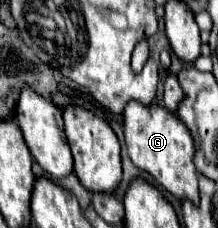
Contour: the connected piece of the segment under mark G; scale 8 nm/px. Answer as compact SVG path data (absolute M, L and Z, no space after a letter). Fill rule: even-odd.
M130 101L124 109L124 139L132 163L150 173L168 193L176 199L188 199L200 203L198 197L198 173L194 167L194 141L186 125L162 105L142 105Z

